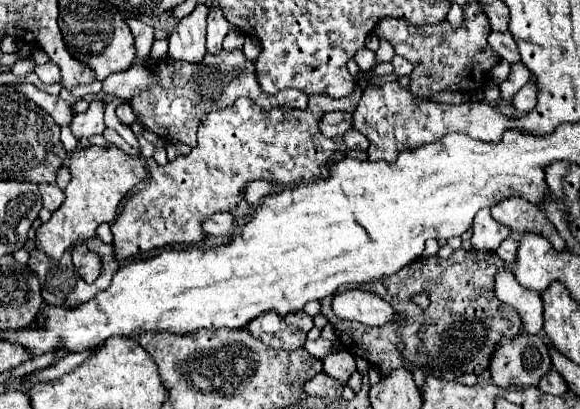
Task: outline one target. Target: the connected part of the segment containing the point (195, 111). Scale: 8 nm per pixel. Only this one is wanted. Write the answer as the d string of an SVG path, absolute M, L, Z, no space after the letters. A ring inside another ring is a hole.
M221 51L219 55L207 53L201 63L185 63L167 57L155 71L161 75L159 85L133 97L131 107L147 131L169 141L175 139L195 147L201 117L213 109L229 107L237 97L247 97L263 109L271 107L271 97L261 91L253 71L253 61L245 59L243 51Z

